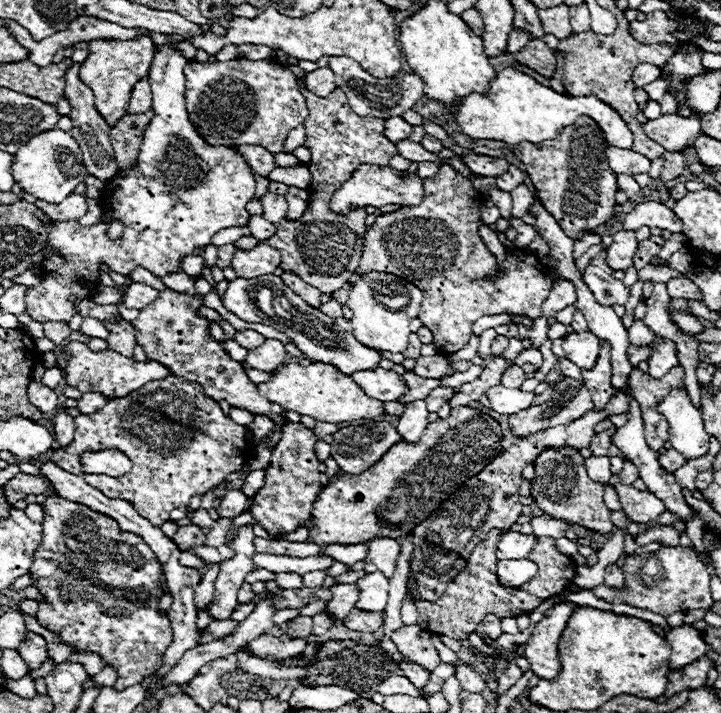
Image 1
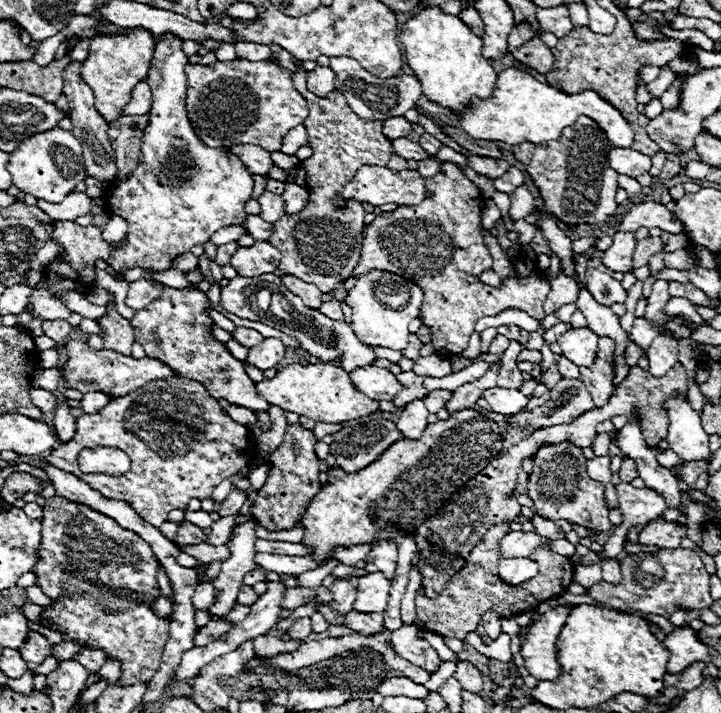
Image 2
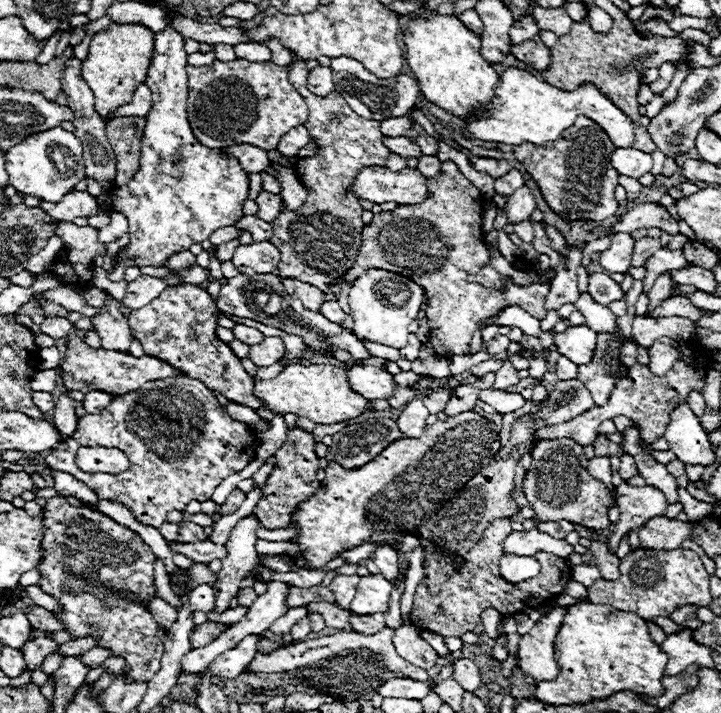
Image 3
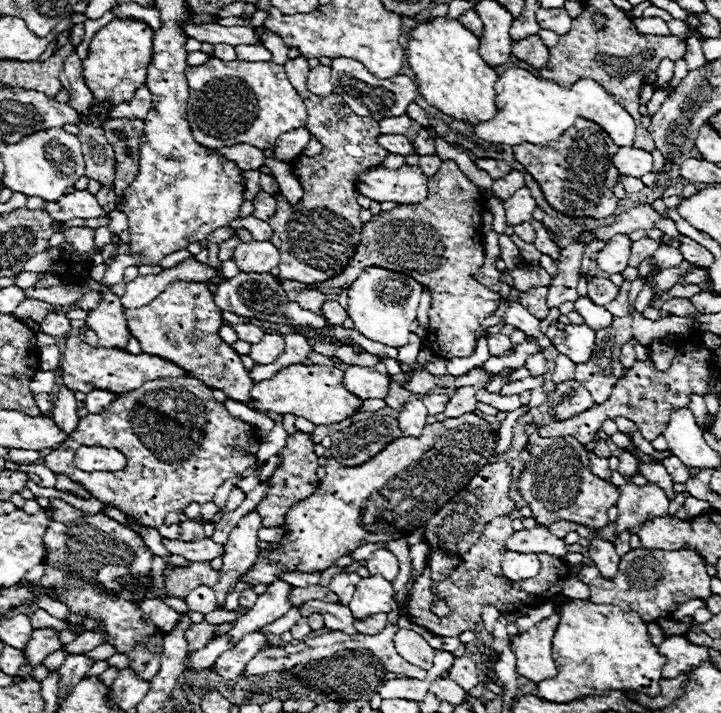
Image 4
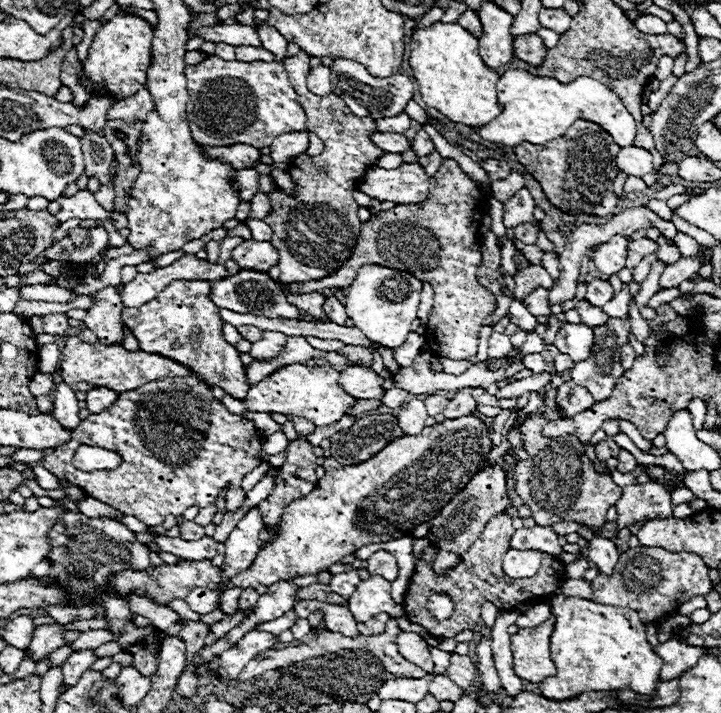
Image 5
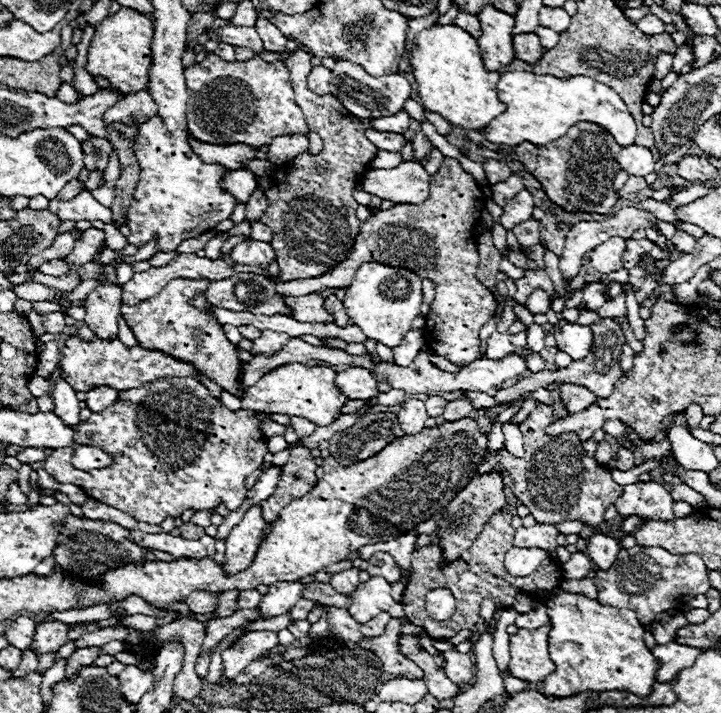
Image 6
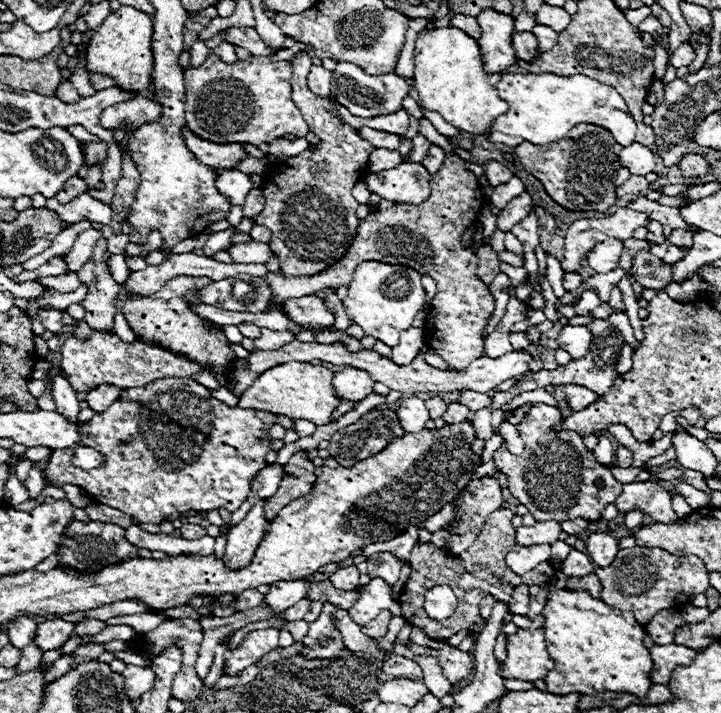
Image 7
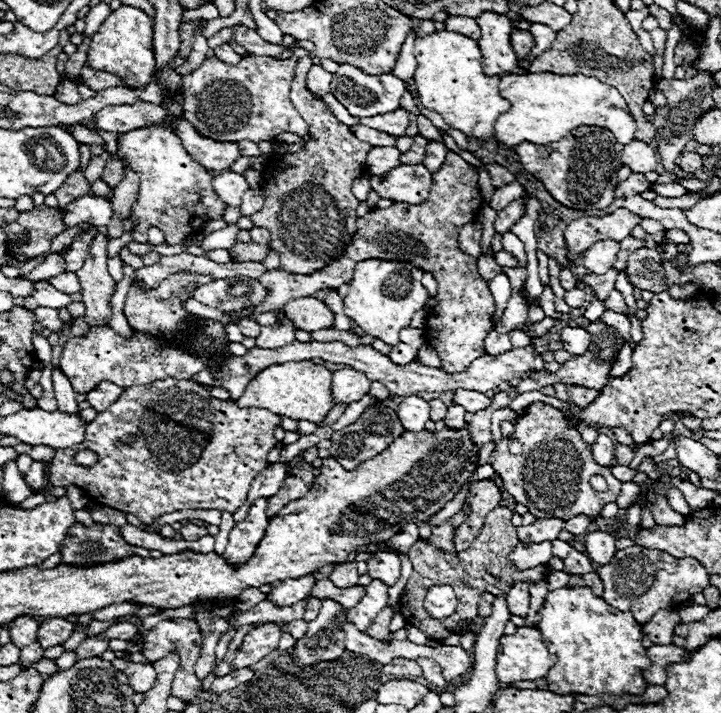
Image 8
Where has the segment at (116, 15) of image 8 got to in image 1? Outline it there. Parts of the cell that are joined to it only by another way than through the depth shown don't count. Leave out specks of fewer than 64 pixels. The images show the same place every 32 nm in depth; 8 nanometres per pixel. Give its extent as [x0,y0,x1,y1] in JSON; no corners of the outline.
[80,36,156,126]

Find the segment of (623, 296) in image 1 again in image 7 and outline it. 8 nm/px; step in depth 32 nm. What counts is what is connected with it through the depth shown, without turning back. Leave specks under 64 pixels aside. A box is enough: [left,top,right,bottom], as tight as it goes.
[574,290,602,314]

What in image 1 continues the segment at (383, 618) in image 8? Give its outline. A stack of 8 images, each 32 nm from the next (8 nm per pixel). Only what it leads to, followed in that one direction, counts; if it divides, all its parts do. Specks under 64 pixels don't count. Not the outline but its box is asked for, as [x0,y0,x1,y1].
[344,608,382,632]

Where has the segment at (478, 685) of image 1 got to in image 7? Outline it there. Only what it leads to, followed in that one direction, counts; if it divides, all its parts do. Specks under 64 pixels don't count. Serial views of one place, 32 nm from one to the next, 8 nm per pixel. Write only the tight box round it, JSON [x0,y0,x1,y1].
[394,640,474,684]

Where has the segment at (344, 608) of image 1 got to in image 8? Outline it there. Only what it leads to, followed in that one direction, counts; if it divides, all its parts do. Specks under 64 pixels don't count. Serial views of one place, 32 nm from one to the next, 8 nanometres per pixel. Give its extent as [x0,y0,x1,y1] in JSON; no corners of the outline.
[330,562,358,588]

